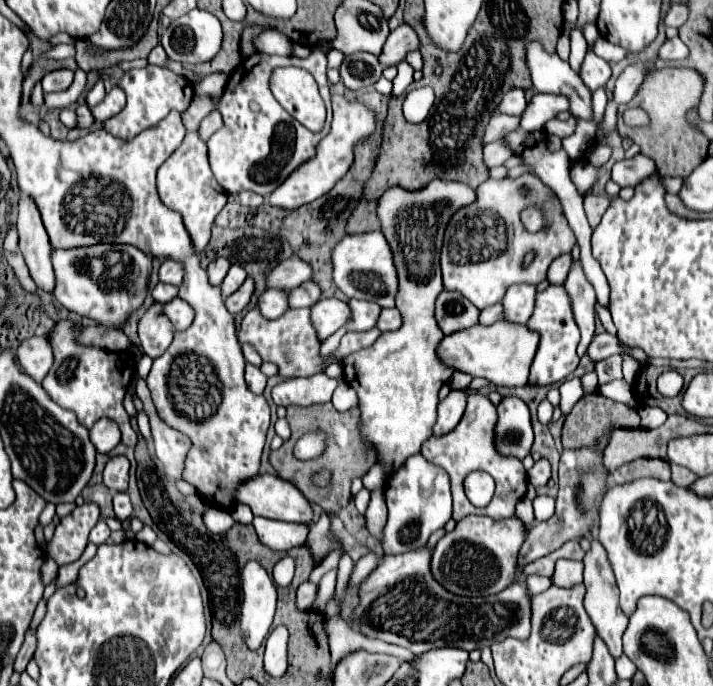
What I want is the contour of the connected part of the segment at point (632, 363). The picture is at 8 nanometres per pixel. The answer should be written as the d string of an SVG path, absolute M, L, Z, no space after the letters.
M625 351L621 353L621 357L623 357L623 375L625 375L625 381L635 383L637 373L639 373L639 369L641 369L639 361L637 361L635 357L631 357L629 353L625 353Z

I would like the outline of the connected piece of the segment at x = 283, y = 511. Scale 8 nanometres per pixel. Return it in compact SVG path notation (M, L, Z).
M257 475L239 483L235 501L249 505L253 515L289 521L289 523L311 523L313 509L299 489L275 475Z

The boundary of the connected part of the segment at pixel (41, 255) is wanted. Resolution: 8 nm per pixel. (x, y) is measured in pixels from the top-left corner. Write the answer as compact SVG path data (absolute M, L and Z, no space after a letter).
M29 197L19 201L19 215L17 215L17 231L19 231L19 251L25 257L29 273L39 289L45 293L55 291L55 269L51 263L53 247L49 243L49 235L43 227L39 211Z

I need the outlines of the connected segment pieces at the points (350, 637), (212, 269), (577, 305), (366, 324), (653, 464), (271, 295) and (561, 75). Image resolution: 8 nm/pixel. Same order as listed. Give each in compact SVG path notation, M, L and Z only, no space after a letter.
M327 617L327 631L329 631L329 647L331 647L331 669L335 669L337 661L345 657L345 653L355 651L355 649L371 649L375 653L389 653L404 661L413 661L416 657L403 647L365 637L363 633L351 629L347 621L341 617Z
M221 257L221 259L211 261L209 267L207 267L207 273L209 273L209 281L211 281L211 285L221 285L221 281L225 279L229 267L231 267L231 261L229 261L229 259L223 259L223 257Z
M577 261L571 271L569 277L565 281L565 289L571 297L573 303L573 313L575 313L575 321L581 329L581 341L577 347L579 357L585 355L589 343L593 341L595 335L595 305L597 305L597 295L593 285L587 281L585 273L583 273L583 265L581 261Z
M349 299L351 311L353 311L353 319L349 325L345 325L343 329L339 329L337 333L343 335L345 331L369 331L377 327L377 319L381 315L381 307L375 303L367 303L361 299Z
M637 459L633 463L621 465L615 471L615 483L627 483L641 477L655 477L655 479L671 479L671 467L663 459Z
M267 289L259 297L259 309L267 319L279 319L285 311L289 311L289 291L283 289Z
M529 43L525 47L527 67L531 71L531 81L539 93L561 93L571 101L571 113L581 119L593 119L591 91L583 85L579 75L573 73L567 61L557 53L545 53L541 43Z

